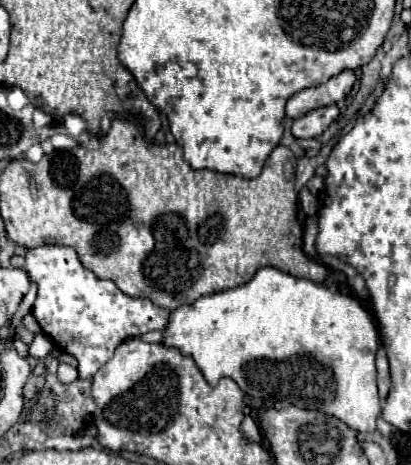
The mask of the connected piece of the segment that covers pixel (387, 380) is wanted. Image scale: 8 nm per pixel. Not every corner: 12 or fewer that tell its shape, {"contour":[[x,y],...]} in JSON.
{"contour":[[383,347],[377,351],[379,397],[391,389],[389,363]]}

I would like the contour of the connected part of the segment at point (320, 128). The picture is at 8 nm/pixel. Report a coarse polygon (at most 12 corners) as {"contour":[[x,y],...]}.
{"contour":[[337,105],[309,111],[295,119],[297,139],[313,139],[339,117]]}

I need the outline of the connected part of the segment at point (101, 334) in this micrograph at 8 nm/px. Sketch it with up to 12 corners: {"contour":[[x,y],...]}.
{"contour":[[71,247],[29,249],[35,319],[91,379],[167,309],[97,279]]}

